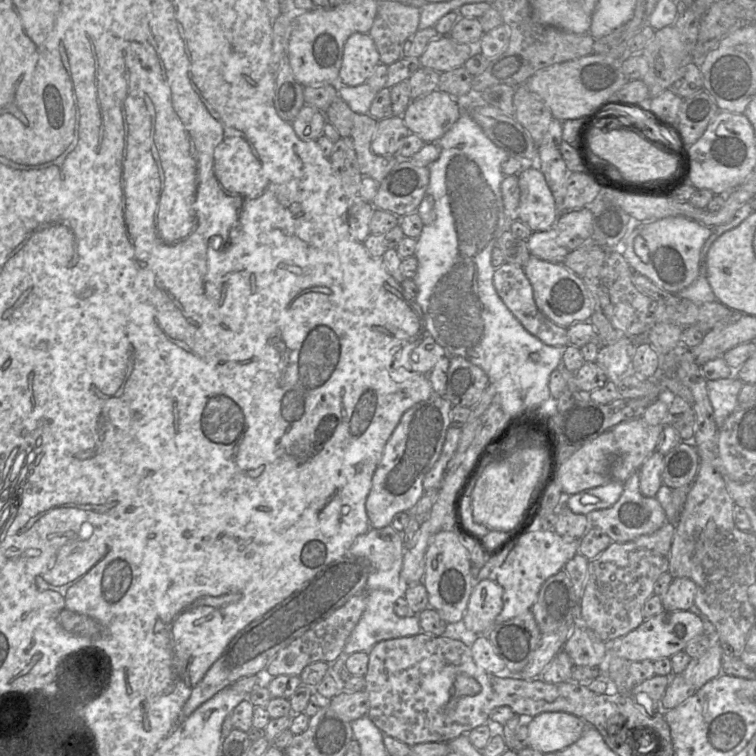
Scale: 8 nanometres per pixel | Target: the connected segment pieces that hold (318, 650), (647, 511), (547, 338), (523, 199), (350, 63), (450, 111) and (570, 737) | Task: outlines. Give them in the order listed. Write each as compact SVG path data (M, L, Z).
M366 591L351 597L344 605L333 612L300 637L280 650L265 670L266 678L279 675L299 676L303 669L315 662L334 663L341 654L353 629L358 624L366 608Z
M635 471L623 482L623 492L618 501L609 508L598 509L586 514L590 527L599 527L614 542L624 543L641 535L649 535L660 529L667 516L656 497L644 496L639 487L639 472Z
M505 262L500 267L495 268L493 285L504 304L529 333L547 345L566 347L570 344L567 328L555 324L538 309L534 300L532 285L523 267Z
M524 166L517 174L520 189L518 220L532 232L551 229L557 220L555 199L538 167Z
M353 33L344 46L339 85L358 86L366 83L379 63L380 54L370 35Z
M436 89L412 100L403 113L402 118L410 133L416 134L425 143L437 143L452 128L461 113L461 106L454 97Z
M544 712L528 725L528 747L543 754L557 752L576 742L587 723L567 712Z

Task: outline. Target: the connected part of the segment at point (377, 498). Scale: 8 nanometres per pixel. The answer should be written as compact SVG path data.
M433 394L402 415L384 447L372 477L365 504L370 528L389 526L397 513L411 510L422 497L423 478L441 454L446 432L450 427L451 408L452 404L448 400Z

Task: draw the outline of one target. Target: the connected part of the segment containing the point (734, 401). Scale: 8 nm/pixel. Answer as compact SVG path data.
M735 375L725 379L707 380L708 396L717 428L738 407L738 395L742 386L743 382Z

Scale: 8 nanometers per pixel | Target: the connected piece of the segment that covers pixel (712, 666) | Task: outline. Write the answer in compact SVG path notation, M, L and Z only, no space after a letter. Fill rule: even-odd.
M704 615L699 616L703 619L706 634L709 636L709 648L701 657L692 658L682 674L695 690L722 674L722 648L718 634Z

